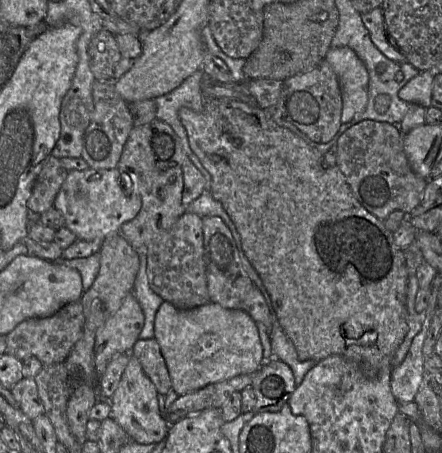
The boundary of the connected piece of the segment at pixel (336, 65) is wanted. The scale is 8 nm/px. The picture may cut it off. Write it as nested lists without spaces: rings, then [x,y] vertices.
[[[331,47],[324,61],[338,77],[342,94],[342,122],[350,122],[368,103],[369,73],[363,61],[349,47]]]

